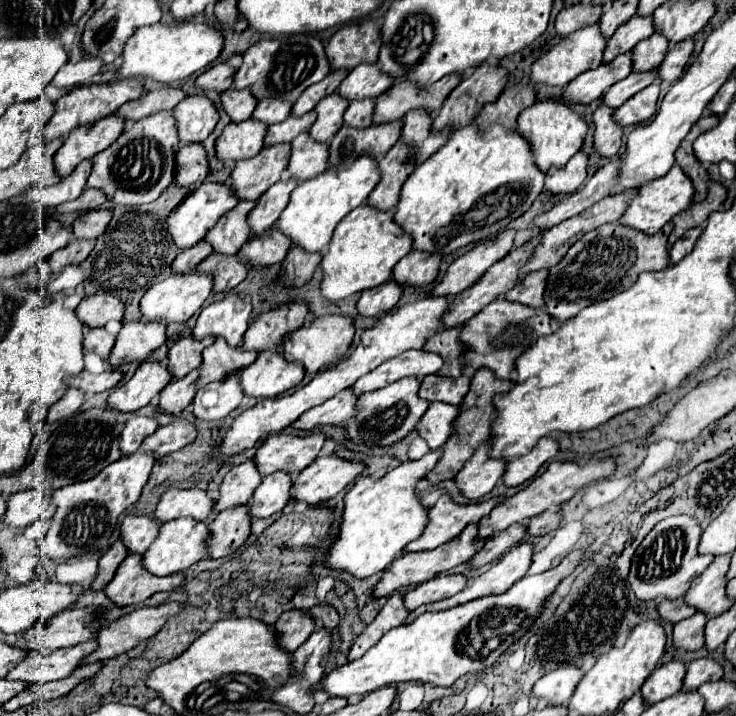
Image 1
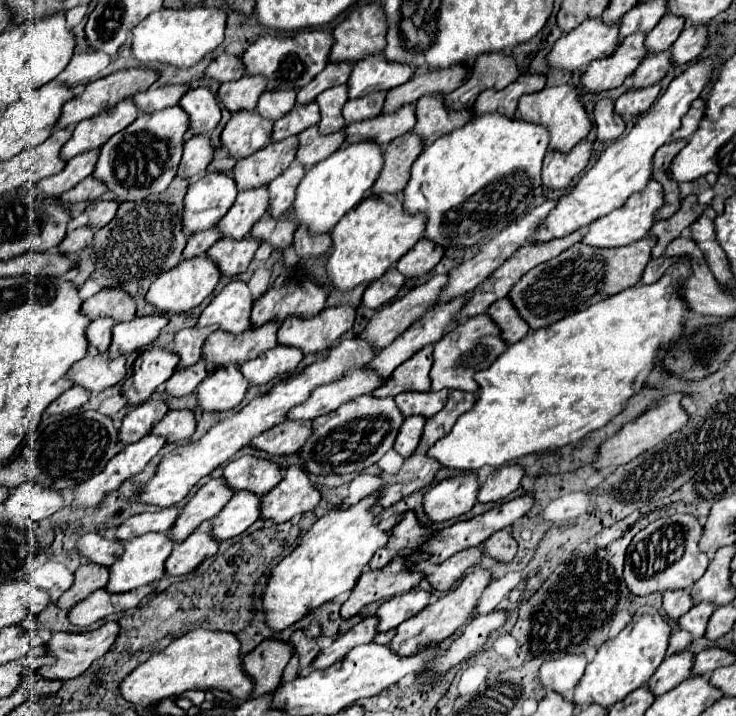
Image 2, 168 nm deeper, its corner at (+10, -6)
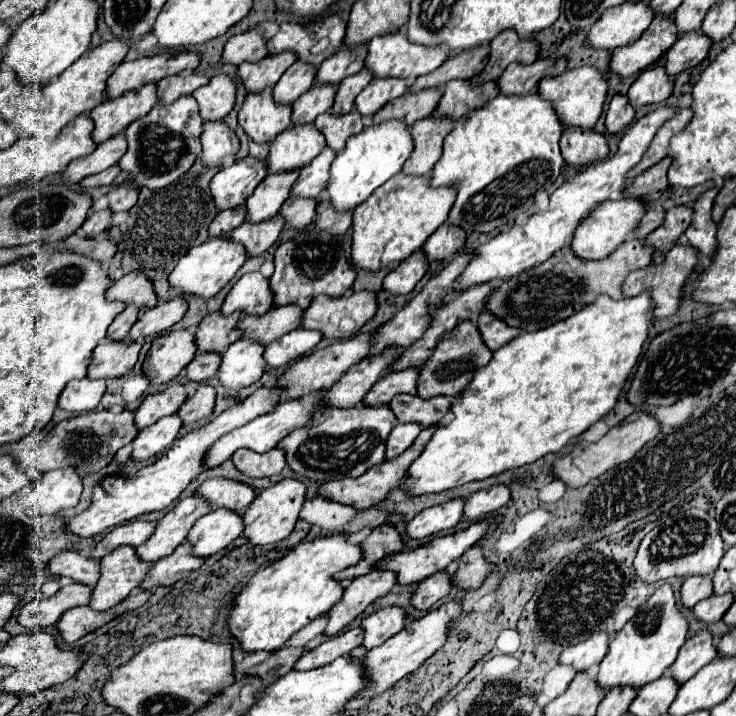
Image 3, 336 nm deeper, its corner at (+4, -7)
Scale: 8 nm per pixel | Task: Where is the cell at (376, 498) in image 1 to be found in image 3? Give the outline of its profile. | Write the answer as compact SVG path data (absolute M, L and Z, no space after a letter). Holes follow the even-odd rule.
M347 532L317 536L297 544L287 556L259 570L239 592L229 616L231 634L241 642L245 652L279 650L307 622L329 612L343 598L345 588L333 574L355 566L361 558L359 544L351 544Z

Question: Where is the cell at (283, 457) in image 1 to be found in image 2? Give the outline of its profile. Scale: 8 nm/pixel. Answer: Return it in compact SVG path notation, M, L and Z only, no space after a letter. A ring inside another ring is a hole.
M241 457L231 461L221 479L231 491L251 491L255 495L269 493L283 477L283 469L271 461L257 457Z

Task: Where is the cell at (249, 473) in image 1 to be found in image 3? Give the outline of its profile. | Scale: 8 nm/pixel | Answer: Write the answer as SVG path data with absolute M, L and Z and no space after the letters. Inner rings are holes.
M189 496L177 502L175 508L159 520L155 534L145 544L137 546L137 554L147 562L157 562L169 556L187 538L187 532L195 524L195 520L211 510L211 504L207 504L203 496Z

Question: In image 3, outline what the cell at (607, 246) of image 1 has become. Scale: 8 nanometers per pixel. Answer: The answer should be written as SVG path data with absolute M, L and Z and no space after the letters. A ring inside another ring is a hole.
M627 238L613 254L603 260L579 260L571 256L571 248L563 248L555 252L543 264L529 268L521 274L505 280L493 296L487 300L487 310L499 318L503 318L509 326L521 328L523 332L535 332L539 328L547 328L597 300L597 296L607 294L615 300L623 298L621 286L629 272L647 268L651 264L653 248L643 246L637 238Z

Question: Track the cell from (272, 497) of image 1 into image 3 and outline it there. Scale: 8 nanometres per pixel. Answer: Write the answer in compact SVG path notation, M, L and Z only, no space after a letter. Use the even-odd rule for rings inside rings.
M215 508L199 518L191 528L187 540L193 544L193 554L211 556L227 548L245 530L243 516L229 508Z

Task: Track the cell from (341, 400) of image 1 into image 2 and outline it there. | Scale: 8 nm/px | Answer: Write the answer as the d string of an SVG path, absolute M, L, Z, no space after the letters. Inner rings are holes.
M283 421L269 431L257 435L249 445L269 453L271 457L285 457L293 455L297 449L301 449L301 443L305 443L305 437L309 437L311 423L297 423L297 421Z

